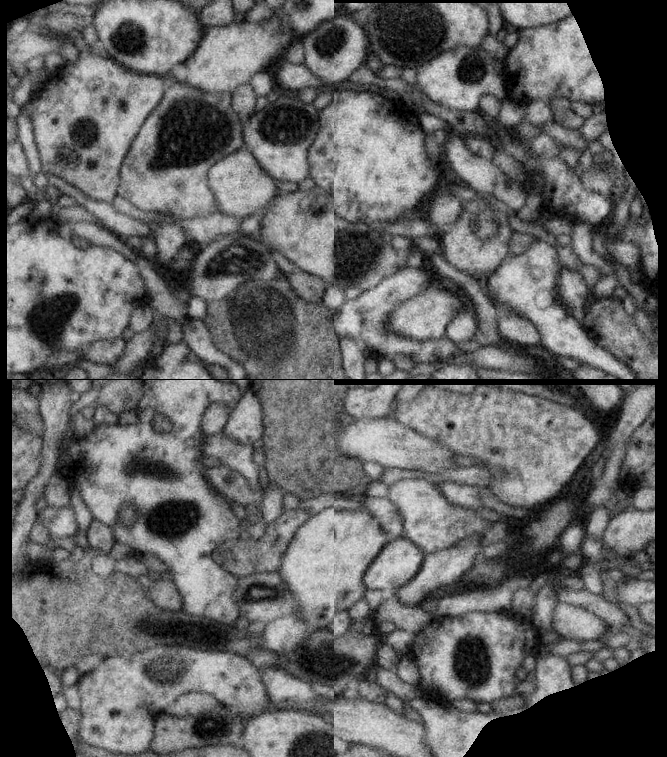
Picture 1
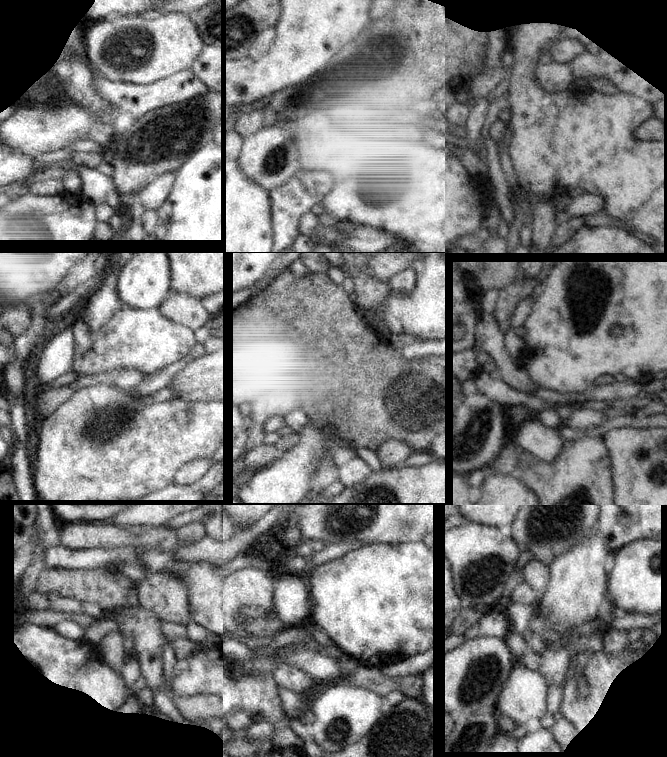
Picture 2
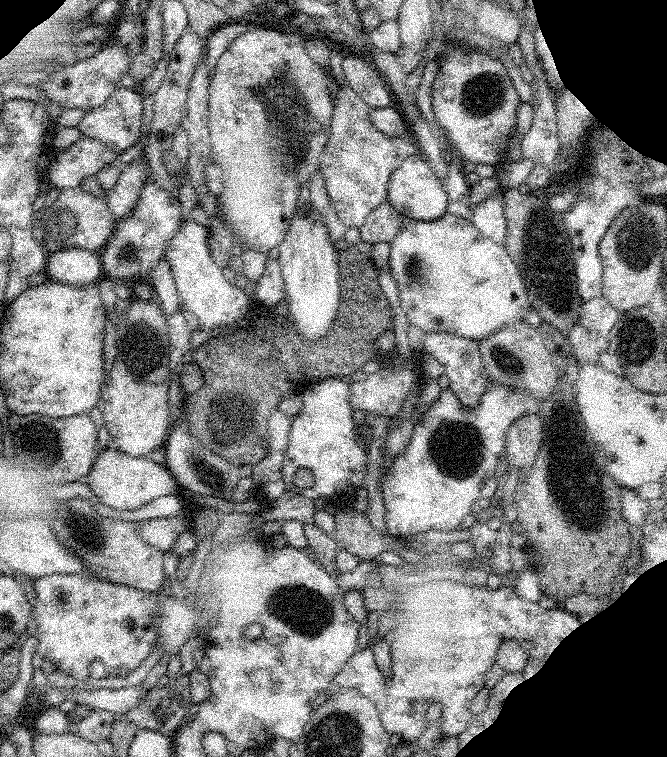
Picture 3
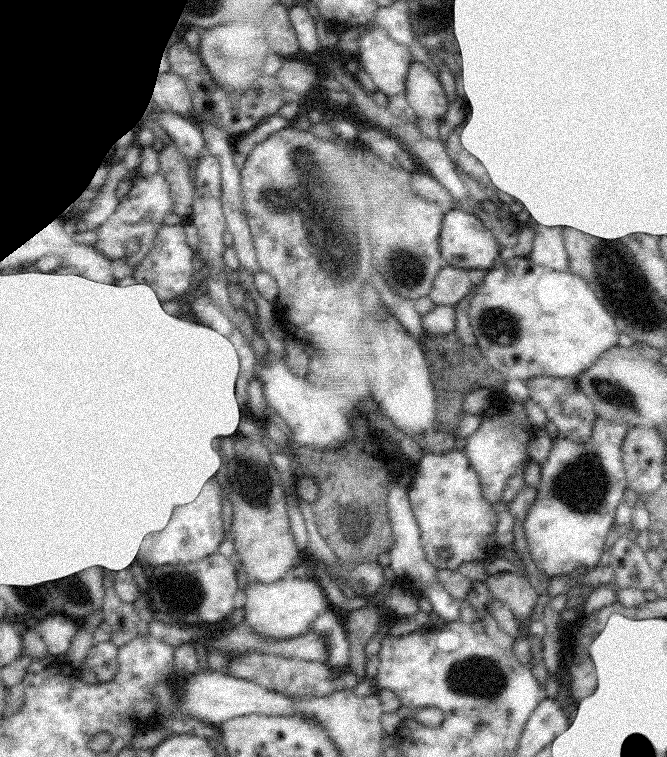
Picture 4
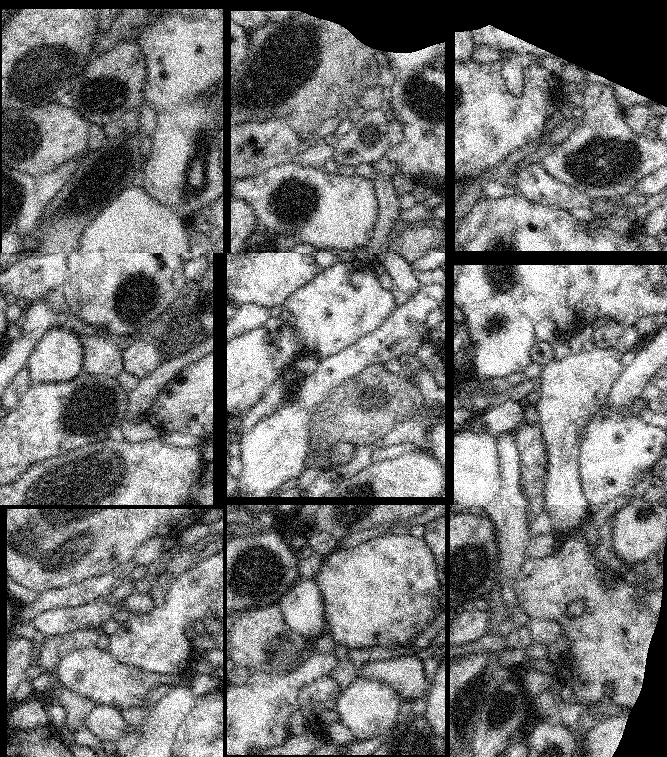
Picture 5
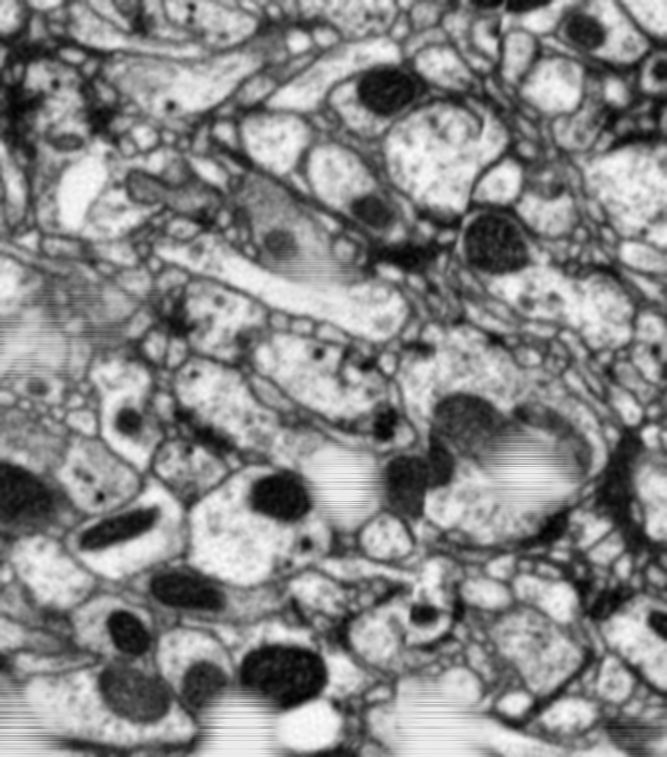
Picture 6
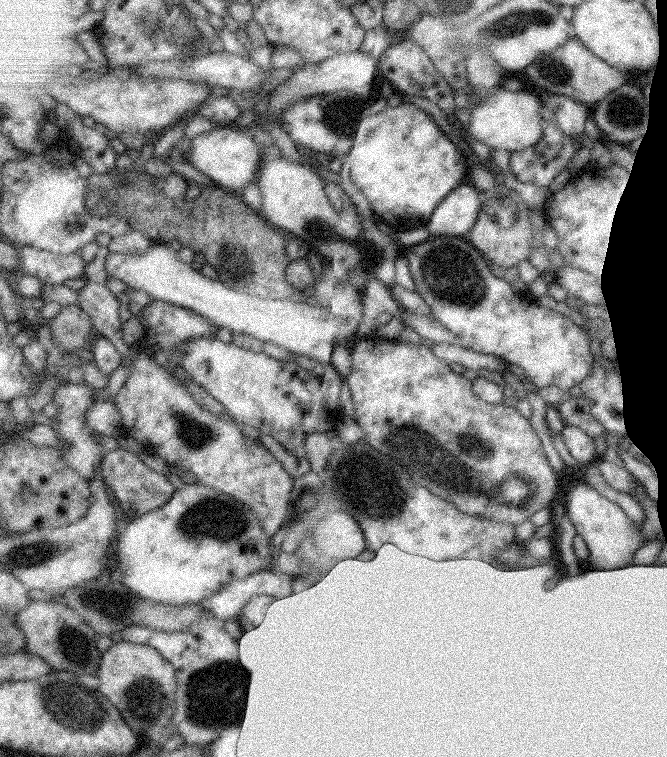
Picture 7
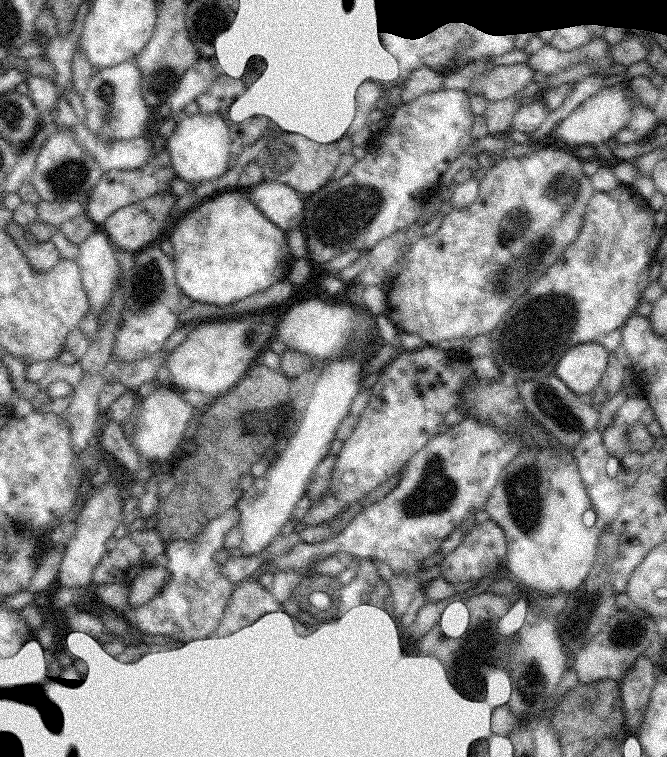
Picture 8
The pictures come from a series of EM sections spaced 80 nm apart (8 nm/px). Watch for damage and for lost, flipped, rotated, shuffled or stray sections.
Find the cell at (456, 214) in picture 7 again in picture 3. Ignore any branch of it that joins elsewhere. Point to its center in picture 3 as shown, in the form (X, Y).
(79, 267)

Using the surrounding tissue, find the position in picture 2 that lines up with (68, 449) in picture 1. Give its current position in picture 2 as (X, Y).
(497, 194)

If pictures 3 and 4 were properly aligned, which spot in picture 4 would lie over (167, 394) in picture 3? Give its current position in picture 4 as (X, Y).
(286, 508)

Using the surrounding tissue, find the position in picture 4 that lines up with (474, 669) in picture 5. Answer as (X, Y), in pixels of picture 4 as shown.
(81, 580)

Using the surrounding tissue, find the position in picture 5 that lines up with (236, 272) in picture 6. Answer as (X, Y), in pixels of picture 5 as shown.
(375, 343)

